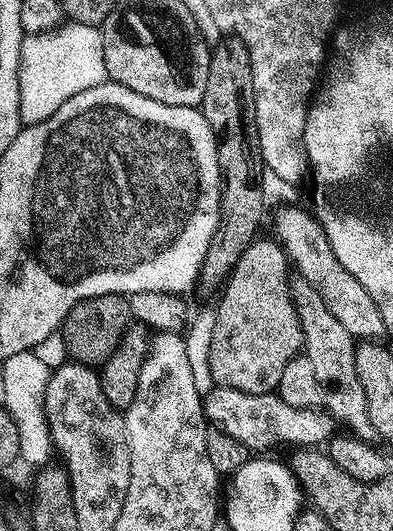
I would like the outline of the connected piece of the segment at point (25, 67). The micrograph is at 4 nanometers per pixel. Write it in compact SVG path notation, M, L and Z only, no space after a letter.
M60 23L42 33L26 34L21 47L19 78L23 124L36 125L49 119L49 115L53 115L61 103L73 99L73 95L81 95L81 91L89 91L89 87L108 80L102 32L94 25Z

